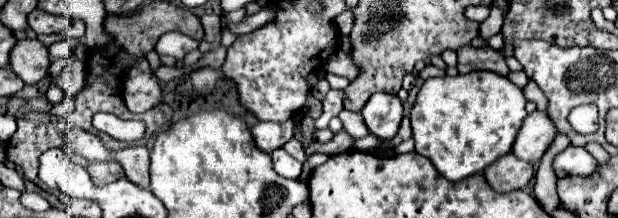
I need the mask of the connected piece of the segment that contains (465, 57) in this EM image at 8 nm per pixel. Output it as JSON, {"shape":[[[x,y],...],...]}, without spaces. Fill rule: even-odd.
{"shape":[[[461,46],[457,50],[457,56],[459,56],[457,70],[461,74],[473,72],[473,70],[489,70],[489,72],[497,72],[501,76],[509,74],[505,58],[497,50],[493,50],[491,46],[483,46],[483,48]]]}

